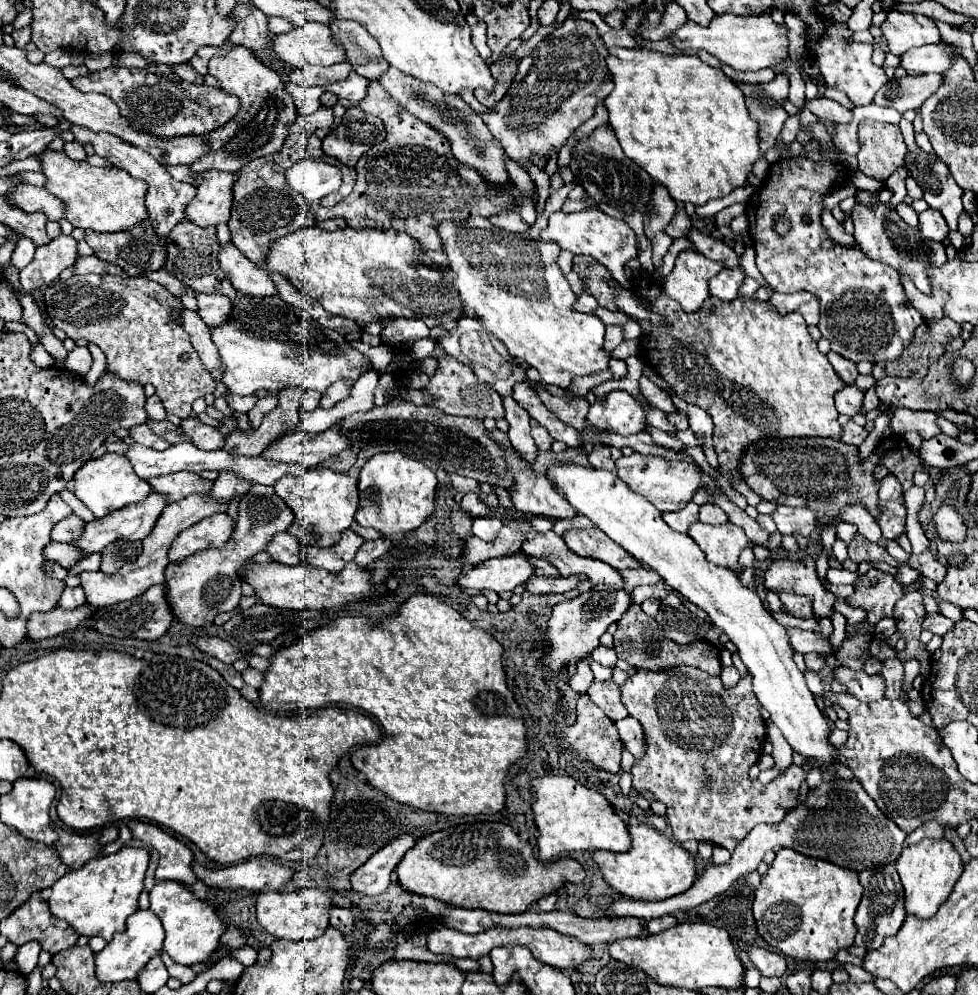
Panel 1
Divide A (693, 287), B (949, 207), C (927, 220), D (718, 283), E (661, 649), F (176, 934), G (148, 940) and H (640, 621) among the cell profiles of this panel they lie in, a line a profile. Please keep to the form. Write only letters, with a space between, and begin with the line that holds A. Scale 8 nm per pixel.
A
B
C
D
E H
F
G

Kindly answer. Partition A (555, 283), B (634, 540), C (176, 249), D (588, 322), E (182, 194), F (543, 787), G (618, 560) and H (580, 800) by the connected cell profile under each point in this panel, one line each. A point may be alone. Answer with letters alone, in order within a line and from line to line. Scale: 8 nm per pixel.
A D
B
C
E
F H
G

